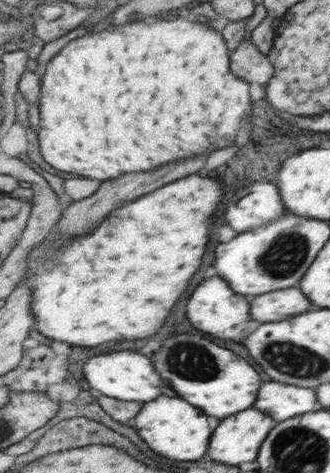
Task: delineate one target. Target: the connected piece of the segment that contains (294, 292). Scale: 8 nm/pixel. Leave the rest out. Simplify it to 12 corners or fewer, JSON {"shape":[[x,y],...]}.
{"shape":[[297,287],[259,295],[252,319],[271,323],[311,311]]}

